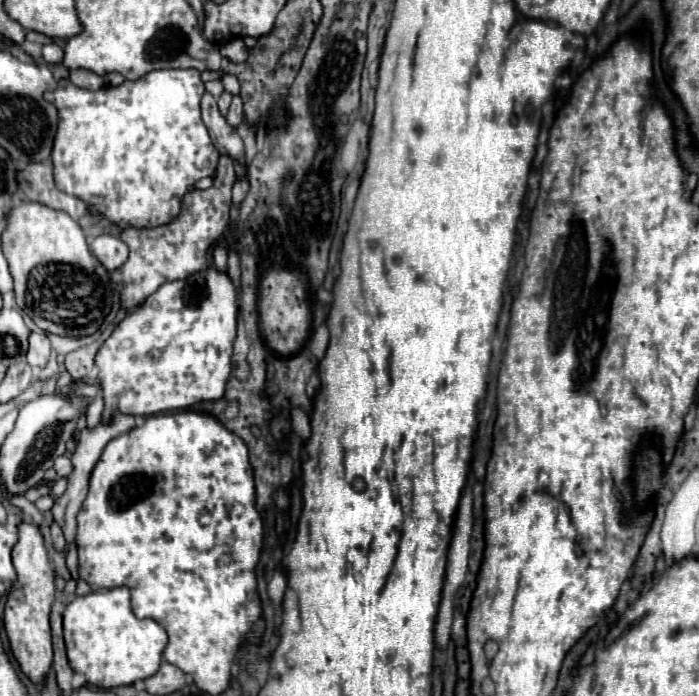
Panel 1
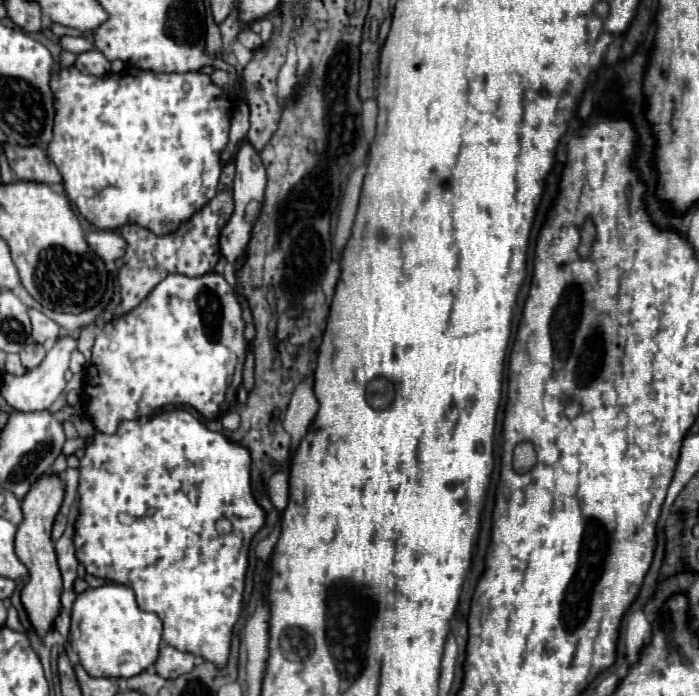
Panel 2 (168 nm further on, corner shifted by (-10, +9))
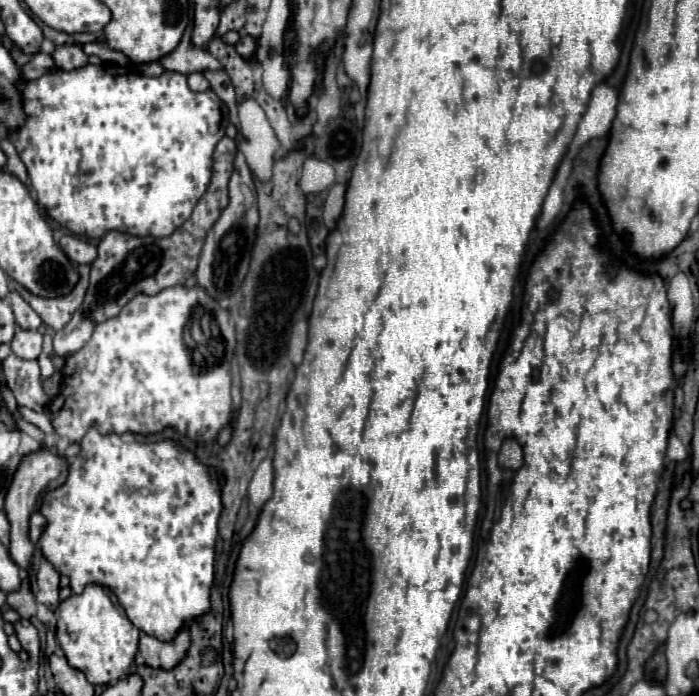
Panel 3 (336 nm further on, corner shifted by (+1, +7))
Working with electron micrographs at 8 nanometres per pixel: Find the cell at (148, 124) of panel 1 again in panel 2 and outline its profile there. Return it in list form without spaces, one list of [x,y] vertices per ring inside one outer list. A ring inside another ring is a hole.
[[[70,66],[50,78],[54,94],[54,136],[46,148],[56,164],[68,200],[100,230],[118,230],[124,224],[144,226],[158,236],[174,232],[216,196],[220,154],[228,144],[232,102],[230,96],[200,72],[166,74],[128,68],[120,74],[96,78]]]

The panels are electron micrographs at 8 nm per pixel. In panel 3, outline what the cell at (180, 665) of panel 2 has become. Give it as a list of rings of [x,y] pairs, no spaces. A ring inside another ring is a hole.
[[[181,630],[171,644],[161,642],[147,634],[143,634],[139,642],[139,652],[145,658],[145,664],[149,668],[159,670],[173,670],[173,666],[179,666],[187,650],[189,650],[189,630]]]

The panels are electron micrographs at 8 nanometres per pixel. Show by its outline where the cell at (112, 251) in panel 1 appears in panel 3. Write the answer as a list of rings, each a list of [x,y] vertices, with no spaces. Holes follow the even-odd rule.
[[[65,234],[59,240],[59,246],[65,250],[67,258],[77,264],[91,264],[97,258],[97,246],[75,234]]]

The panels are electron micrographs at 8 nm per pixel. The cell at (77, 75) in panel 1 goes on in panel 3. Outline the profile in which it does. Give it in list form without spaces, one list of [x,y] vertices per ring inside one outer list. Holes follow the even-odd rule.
[[[79,44],[57,46],[51,56],[53,56],[57,68],[61,68],[61,70],[77,70],[81,66],[87,66],[87,62],[89,62],[87,54],[83,52],[83,48]]]

